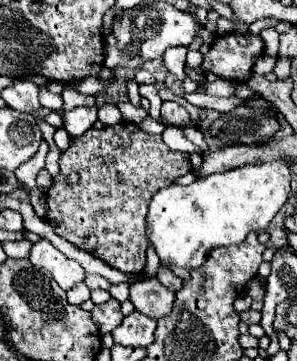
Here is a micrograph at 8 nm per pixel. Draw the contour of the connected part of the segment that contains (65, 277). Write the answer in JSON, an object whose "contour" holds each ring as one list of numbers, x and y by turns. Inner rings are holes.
{"contour":[[39,240,31,246,31,256,29,260,37,266,37,268,45,268,53,274,55,282,63,288,69,290,75,284,83,282,85,278,85,270,81,268,81,264,77,264,75,260,69,260,67,256,63,256,51,242,47,240]]}

